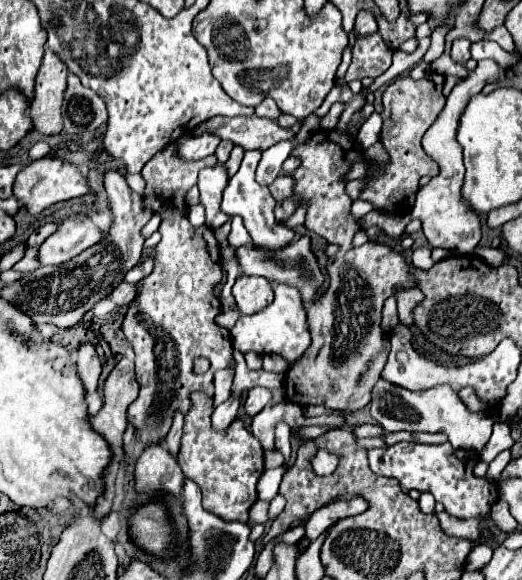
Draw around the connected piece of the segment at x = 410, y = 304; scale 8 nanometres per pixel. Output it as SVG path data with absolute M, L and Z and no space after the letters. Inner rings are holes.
M415 288L413 290L403 290L395 298L397 298L397 304L399 304L399 320L401 320L401 324L411 328L413 326L413 308L417 304L421 304L423 292L417 292Z

